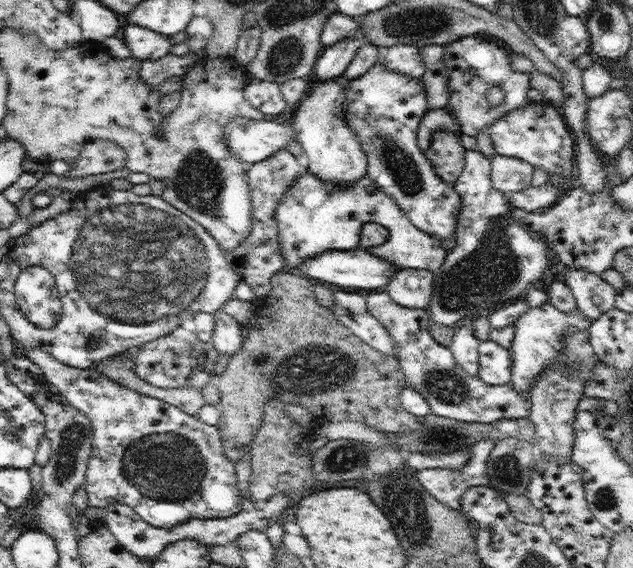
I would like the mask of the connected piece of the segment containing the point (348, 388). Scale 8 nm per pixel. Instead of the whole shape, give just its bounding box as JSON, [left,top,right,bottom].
[217,270,423,463]

